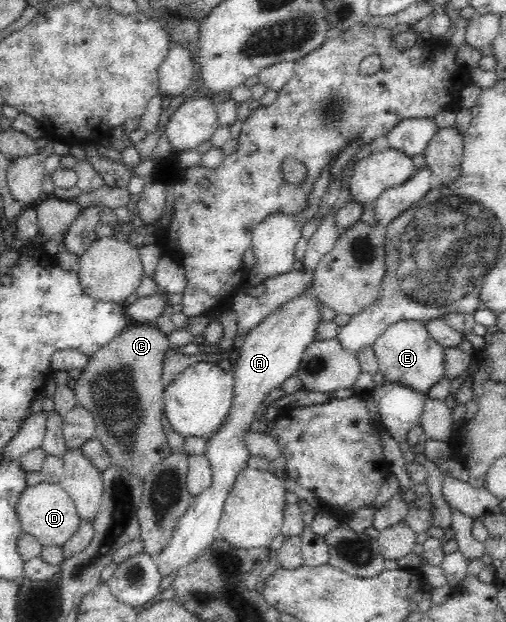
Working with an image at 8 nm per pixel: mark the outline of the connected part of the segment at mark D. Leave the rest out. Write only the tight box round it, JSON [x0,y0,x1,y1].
[16,481,80,547]

